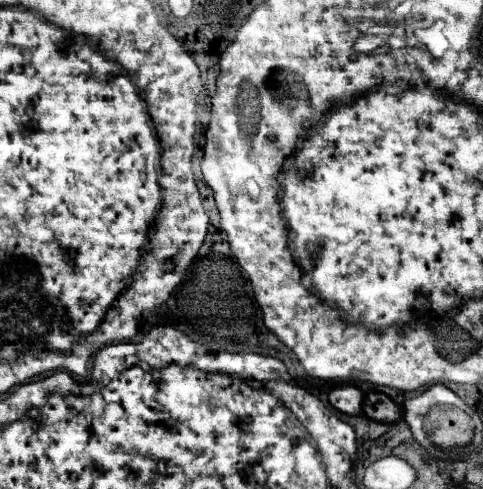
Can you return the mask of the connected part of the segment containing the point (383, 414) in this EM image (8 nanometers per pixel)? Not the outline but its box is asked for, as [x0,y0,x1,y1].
[364,392,402,424]

